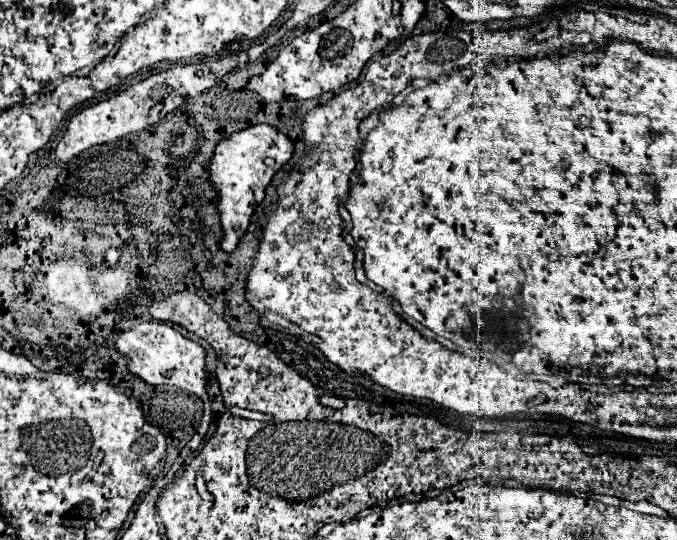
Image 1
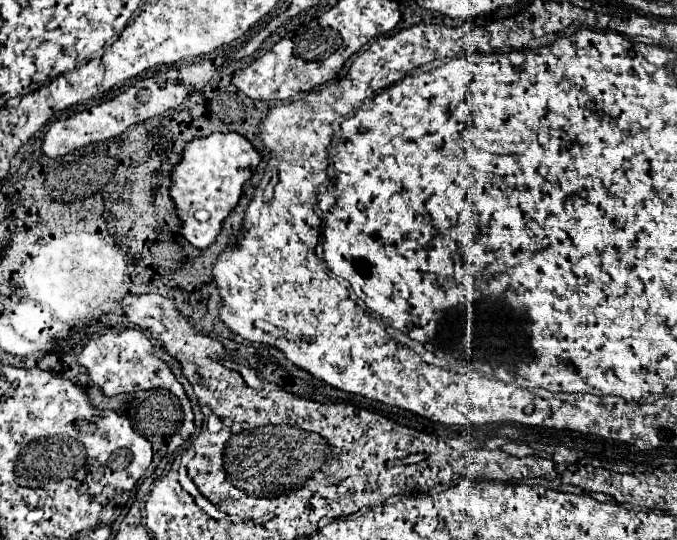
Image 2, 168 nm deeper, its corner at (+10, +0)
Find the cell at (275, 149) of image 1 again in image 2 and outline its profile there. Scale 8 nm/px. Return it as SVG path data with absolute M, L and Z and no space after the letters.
M216 132L186 144L182 162L172 172L170 196L174 198L178 216L182 218L180 232L190 244L204 250L218 238L224 220L240 200L244 182L252 176L250 170L254 170L260 162L260 152L238 132Z

